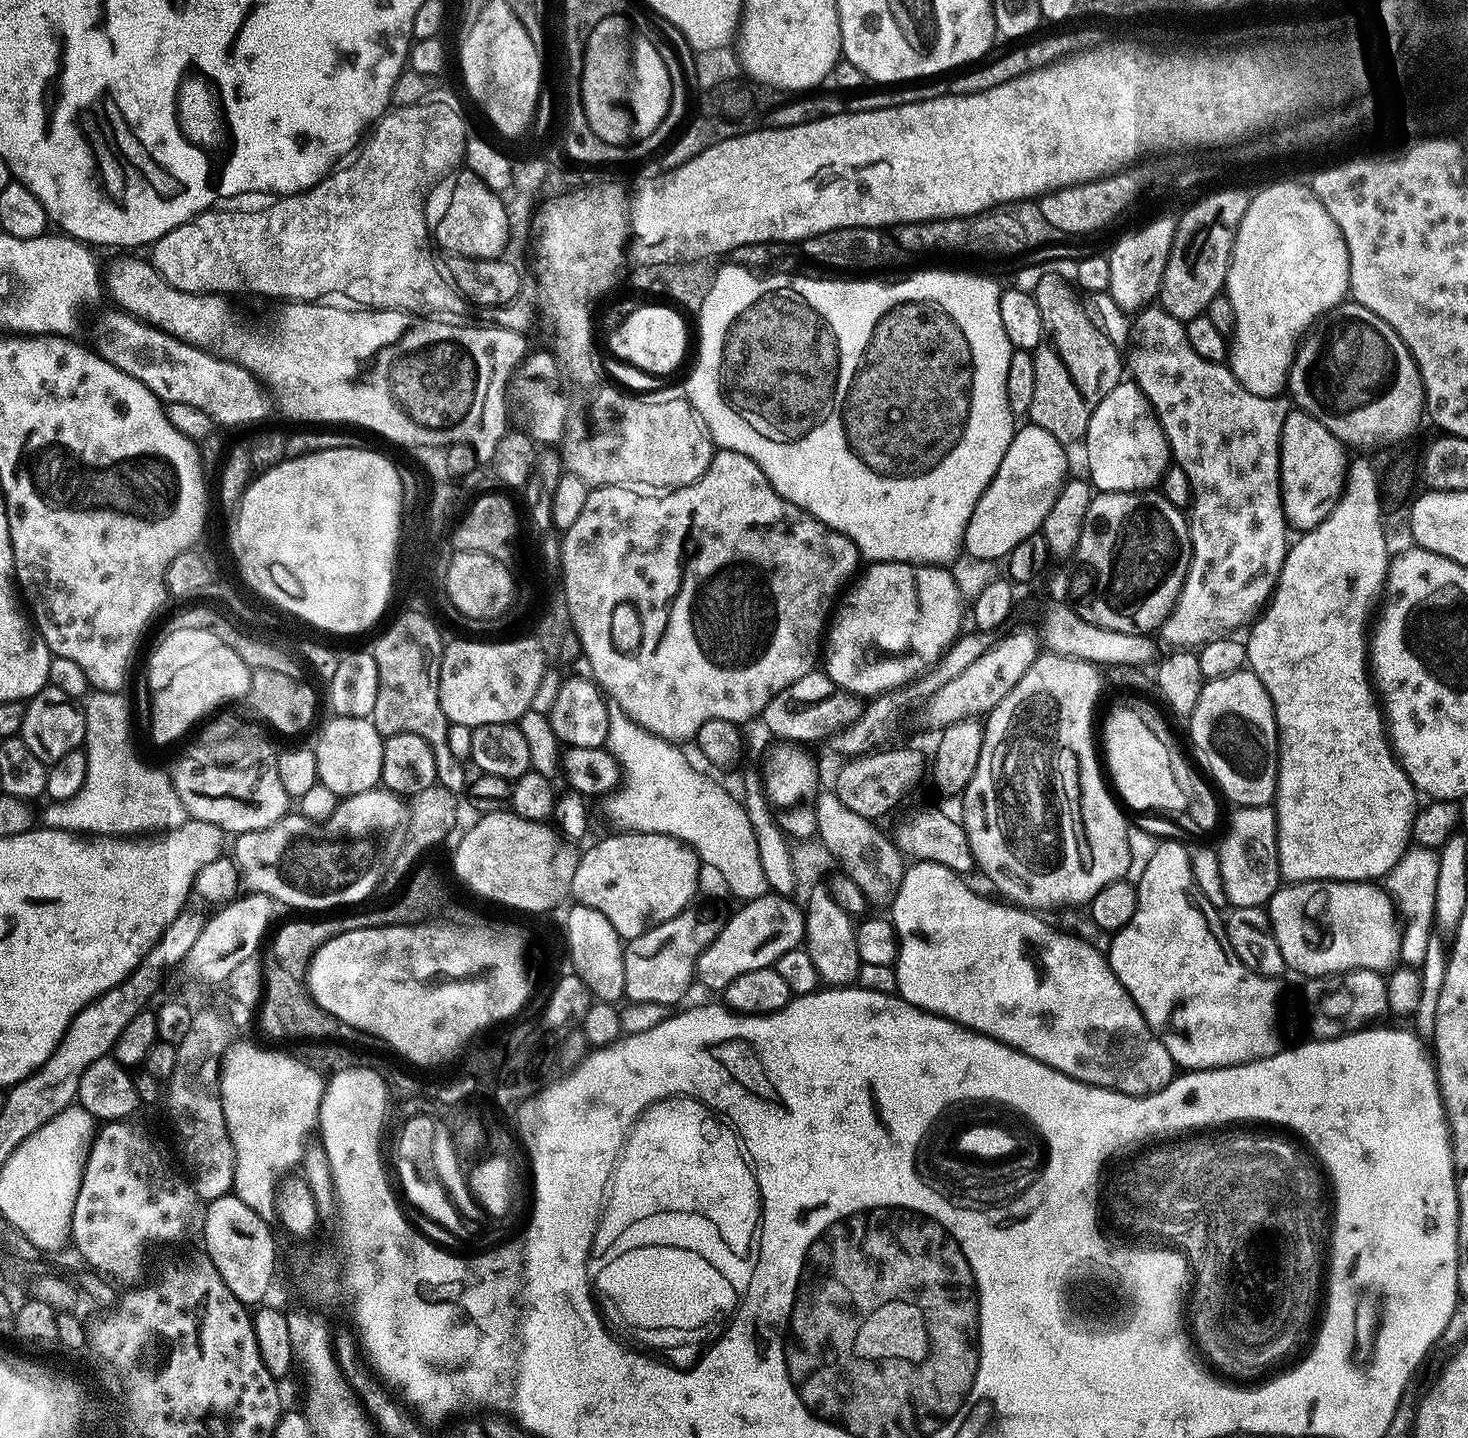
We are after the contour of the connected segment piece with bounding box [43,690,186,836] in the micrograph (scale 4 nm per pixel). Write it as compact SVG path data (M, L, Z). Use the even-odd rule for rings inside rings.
M120 692L91 693L88 705L83 705L86 734L82 745L88 754L86 782L78 794L69 800L49 803L44 812L43 823L49 828L62 828L65 832L112 836L115 834L136 834L141 830L171 830L185 823L186 813L178 794L172 785L172 777L167 771L159 772L148 764L143 764L132 749L132 712L128 709L128 700Z

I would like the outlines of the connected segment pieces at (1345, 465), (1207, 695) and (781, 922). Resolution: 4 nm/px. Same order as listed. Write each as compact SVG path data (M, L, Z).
M1296 410L1286 418L1280 439L1280 494L1284 498L1284 518L1293 529L1317 528L1332 513L1348 481L1350 456L1347 454L1343 442L1309 412Z
M1245 670L1207 681L1187 724L1192 731L1195 763L1207 773L1221 793L1224 791L1233 800L1233 805L1249 808L1271 805L1275 801L1278 759L1276 715L1270 694L1266 694L1266 686L1262 686L1254 673Z
M769 892L762 897L747 901L742 908L721 927L719 935L710 947L705 950L696 964L697 979L710 987L714 992L723 991L725 986L733 981L740 974L749 970L758 970L773 967L776 960L786 953L801 945L804 939L805 911L792 902L792 898L787 895Z

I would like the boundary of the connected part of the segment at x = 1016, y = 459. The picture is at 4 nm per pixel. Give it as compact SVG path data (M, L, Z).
M1025 424L1013 433L1010 446L1001 466L996 471L990 486L983 492L982 498L976 503L975 512L971 516L971 522L964 531L964 550L978 562L992 562L988 560L1003 559L1012 552L1014 546L1027 537L1035 535L1044 524L1047 514L1050 512L1058 494L1066 483L1068 472L1067 447L1060 442L1048 430L1043 430L1033 424Z

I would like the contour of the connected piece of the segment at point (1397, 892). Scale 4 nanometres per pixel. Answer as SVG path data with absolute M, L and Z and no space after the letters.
M1412 846L1402 854L1400 861L1388 871L1386 877L1387 891L1398 901L1398 908L1403 917L1405 914L1408 918L1408 926L1406 924L1403 927L1400 944L1400 957L1408 966L1422 964L1426 955L1427 940L1434 935L1439 862L1440 854L1437 849Z

